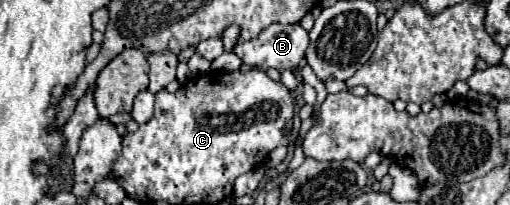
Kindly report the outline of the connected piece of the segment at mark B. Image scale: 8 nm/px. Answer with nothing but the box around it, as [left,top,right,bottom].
[233,22,309,70]

